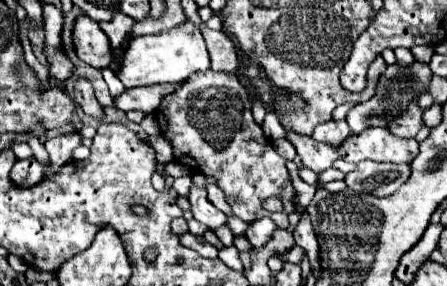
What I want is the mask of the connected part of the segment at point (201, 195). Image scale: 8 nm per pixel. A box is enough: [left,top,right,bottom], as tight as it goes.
[189,187,227,229]

